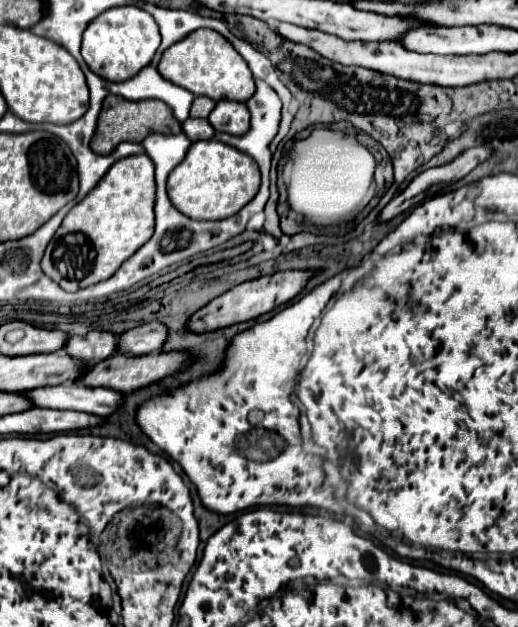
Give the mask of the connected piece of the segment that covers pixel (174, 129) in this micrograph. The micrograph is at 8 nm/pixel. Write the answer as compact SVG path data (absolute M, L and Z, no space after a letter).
M107 96L103 100L103 108L101 108L101 114L99 114L99 122L97 122L97 130L95 130L95 136L91 140L91 150L97 152L97 154L111 154L121 142L143 142L149 134L179 134L181 132L181 122L173 116L171 108L161 102L161 100L125 100L121 96Z

